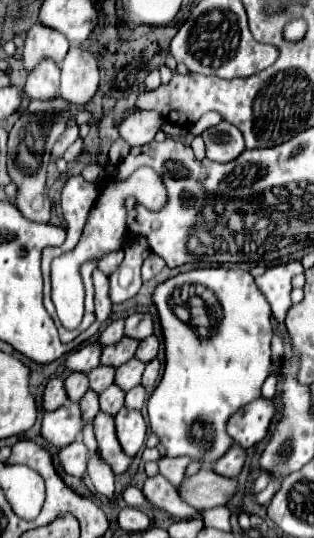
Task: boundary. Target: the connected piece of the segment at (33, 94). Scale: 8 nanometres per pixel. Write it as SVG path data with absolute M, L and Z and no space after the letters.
M43 58L27 74L25 94L29 98L39 98L39 100L49 100L59 96L59 64L53 62L53 58Z

